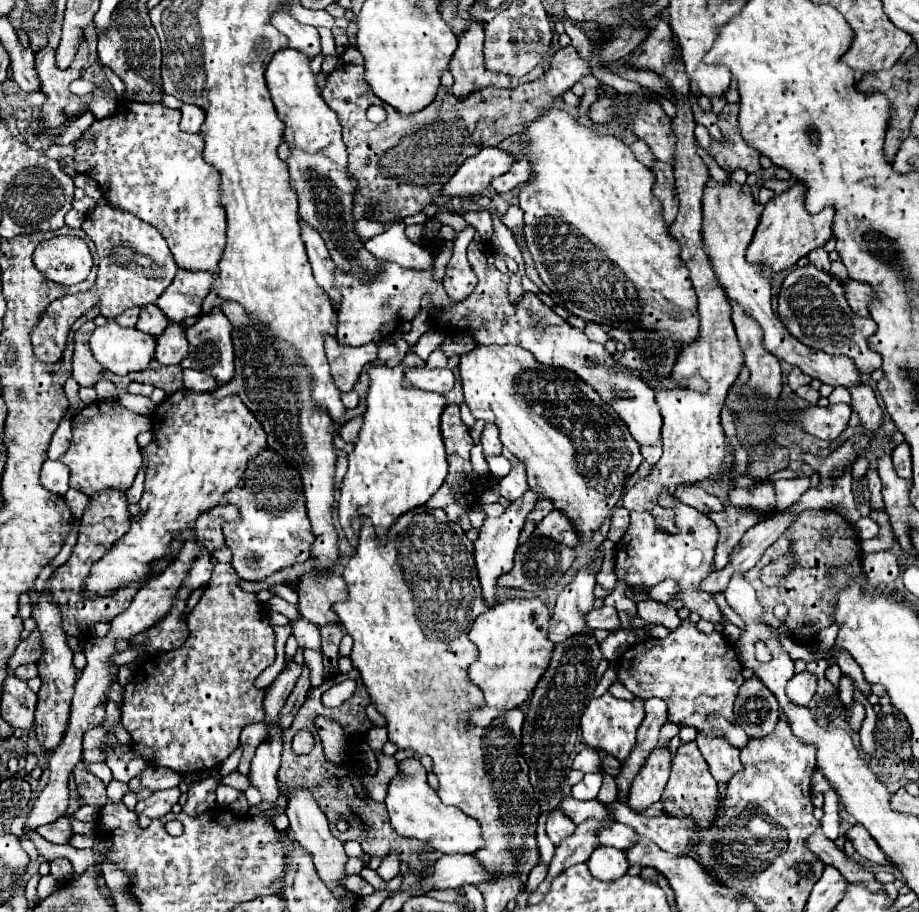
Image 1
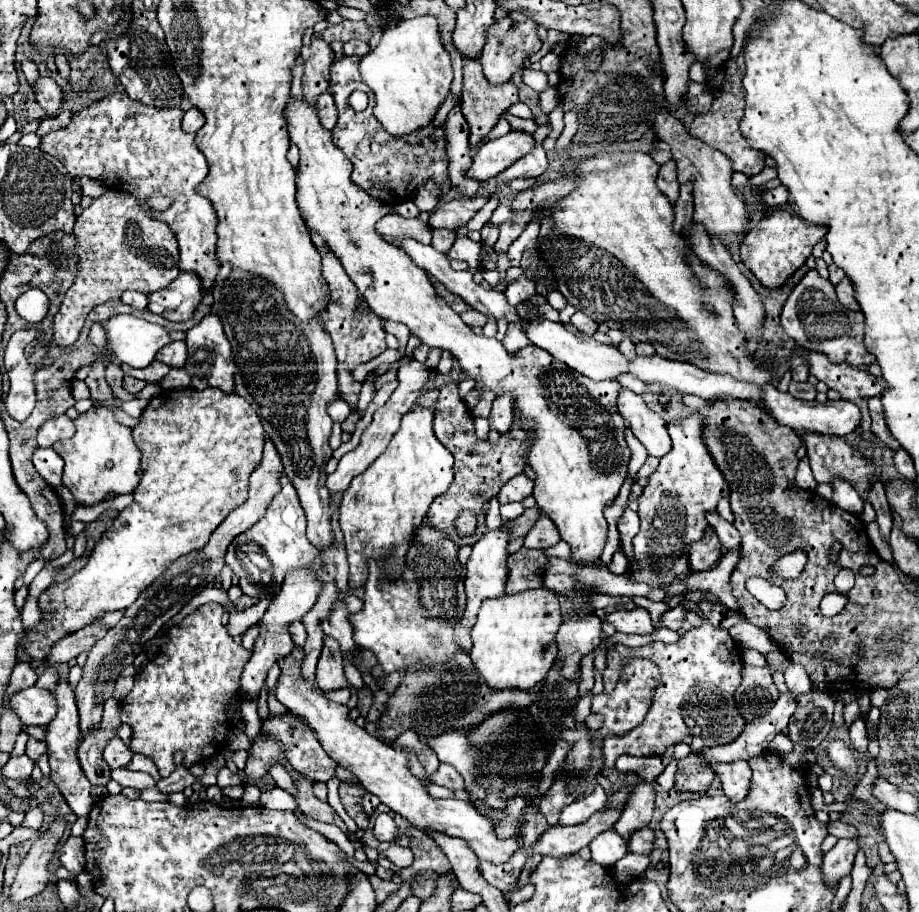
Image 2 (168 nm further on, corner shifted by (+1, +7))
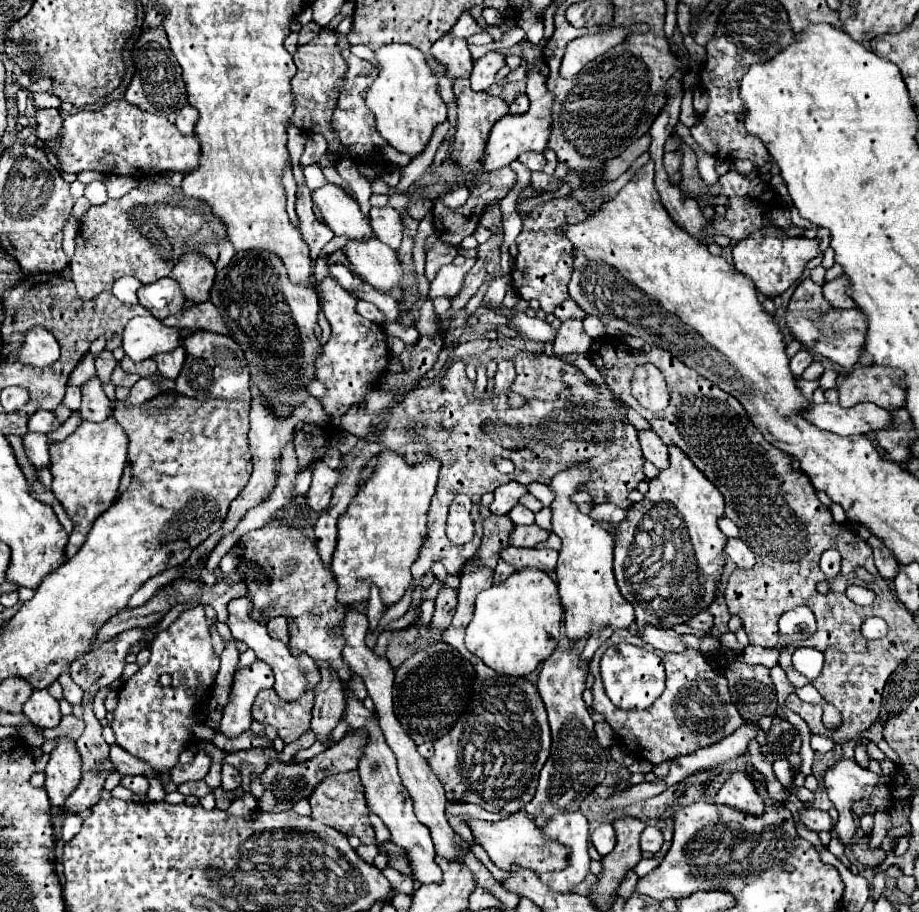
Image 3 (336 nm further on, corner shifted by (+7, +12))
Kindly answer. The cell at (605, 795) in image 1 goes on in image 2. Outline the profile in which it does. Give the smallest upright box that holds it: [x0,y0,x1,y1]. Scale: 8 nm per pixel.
[603,616,745,768]

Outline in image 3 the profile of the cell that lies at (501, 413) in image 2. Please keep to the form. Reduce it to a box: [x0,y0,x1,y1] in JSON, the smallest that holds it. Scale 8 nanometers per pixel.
[495,361,515,393]

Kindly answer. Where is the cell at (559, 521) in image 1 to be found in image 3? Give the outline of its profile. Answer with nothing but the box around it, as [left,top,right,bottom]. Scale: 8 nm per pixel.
[509,525,549,547]

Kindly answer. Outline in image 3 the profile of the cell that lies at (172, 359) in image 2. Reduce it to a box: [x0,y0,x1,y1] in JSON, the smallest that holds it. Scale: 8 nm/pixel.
[155,347,185,379]

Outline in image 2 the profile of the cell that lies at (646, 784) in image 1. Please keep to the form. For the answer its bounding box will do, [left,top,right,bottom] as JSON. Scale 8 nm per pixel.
[615,778,655,838]

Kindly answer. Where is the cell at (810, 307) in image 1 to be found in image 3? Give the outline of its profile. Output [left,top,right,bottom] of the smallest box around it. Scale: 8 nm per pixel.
[785,279,867,371]

